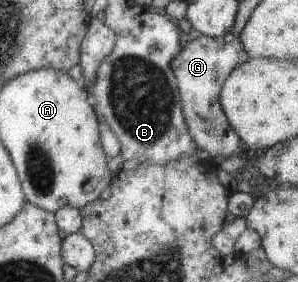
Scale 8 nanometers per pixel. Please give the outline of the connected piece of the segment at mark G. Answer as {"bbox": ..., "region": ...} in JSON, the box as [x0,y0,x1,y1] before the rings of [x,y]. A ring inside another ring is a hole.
{"bbox":[170,32,248,164],"region":[[[228,32],[221,37],[200,35],[189,40],[184,49],[171,60],[170,68],[177,80],[181,111],[187,131],[194,139],[200,154],[209,158],[212,164],[238,152],[240,137],[228,124],[219,103],[219,92],[224,79],[234,67],[248,58],[238,34]]]}

